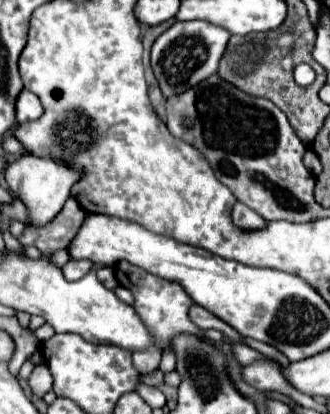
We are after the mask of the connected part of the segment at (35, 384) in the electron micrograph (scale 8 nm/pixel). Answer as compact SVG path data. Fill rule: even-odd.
M42 363L34 368L27 382L29 382L29 388L33 390L33 394L37 398L43 398L51 390L53 378L51 378L51 373L47 365Z

